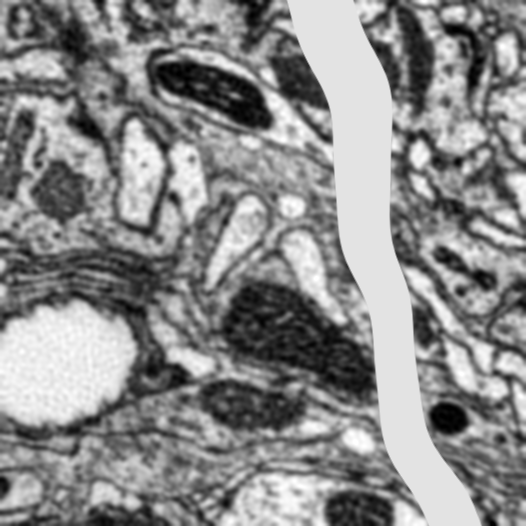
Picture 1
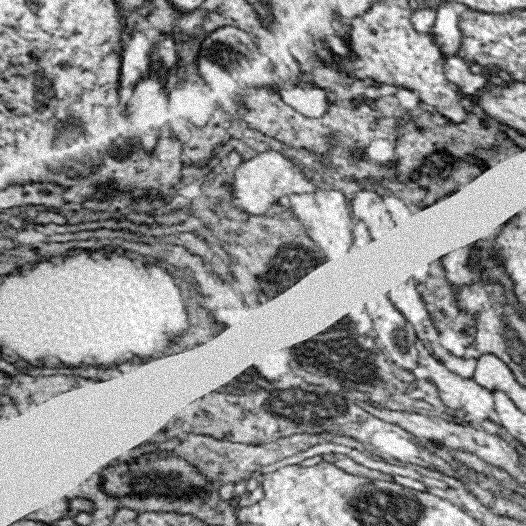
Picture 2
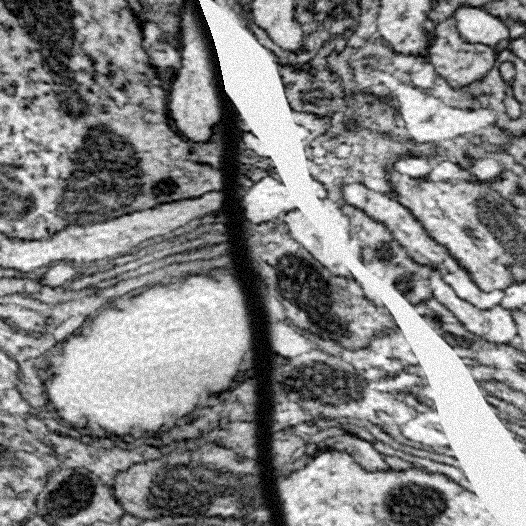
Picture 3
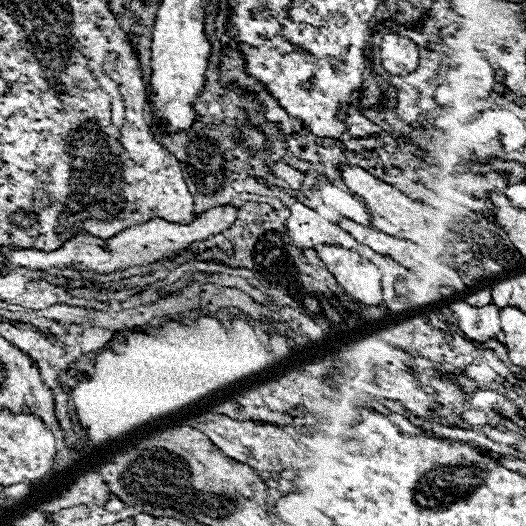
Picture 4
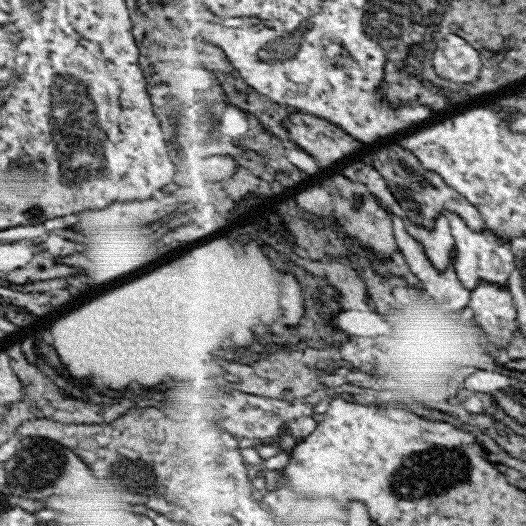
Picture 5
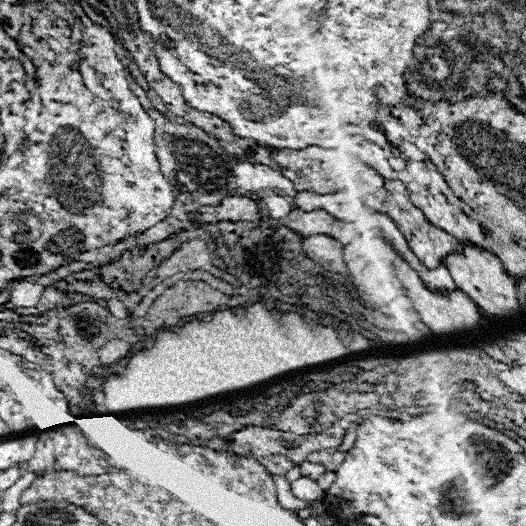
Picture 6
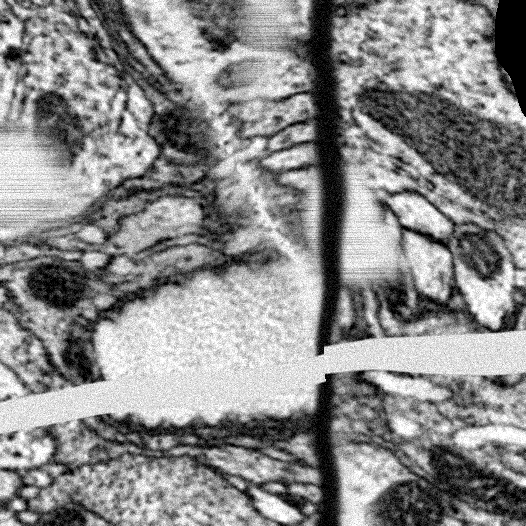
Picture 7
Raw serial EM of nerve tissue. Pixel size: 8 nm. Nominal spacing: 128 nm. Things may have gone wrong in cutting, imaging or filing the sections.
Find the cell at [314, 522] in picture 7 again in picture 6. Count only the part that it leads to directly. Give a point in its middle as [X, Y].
[285, 496]

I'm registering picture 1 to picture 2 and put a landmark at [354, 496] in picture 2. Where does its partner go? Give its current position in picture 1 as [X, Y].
[343, 500]

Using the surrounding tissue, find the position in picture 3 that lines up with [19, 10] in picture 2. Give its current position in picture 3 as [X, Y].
[35, 37]

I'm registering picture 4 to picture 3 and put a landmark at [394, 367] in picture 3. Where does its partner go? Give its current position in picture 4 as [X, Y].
[412, 356]

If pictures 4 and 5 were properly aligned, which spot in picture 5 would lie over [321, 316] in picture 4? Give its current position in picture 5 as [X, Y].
[278, 244]

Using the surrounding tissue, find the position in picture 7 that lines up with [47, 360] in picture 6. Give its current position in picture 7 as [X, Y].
[8, 311]

